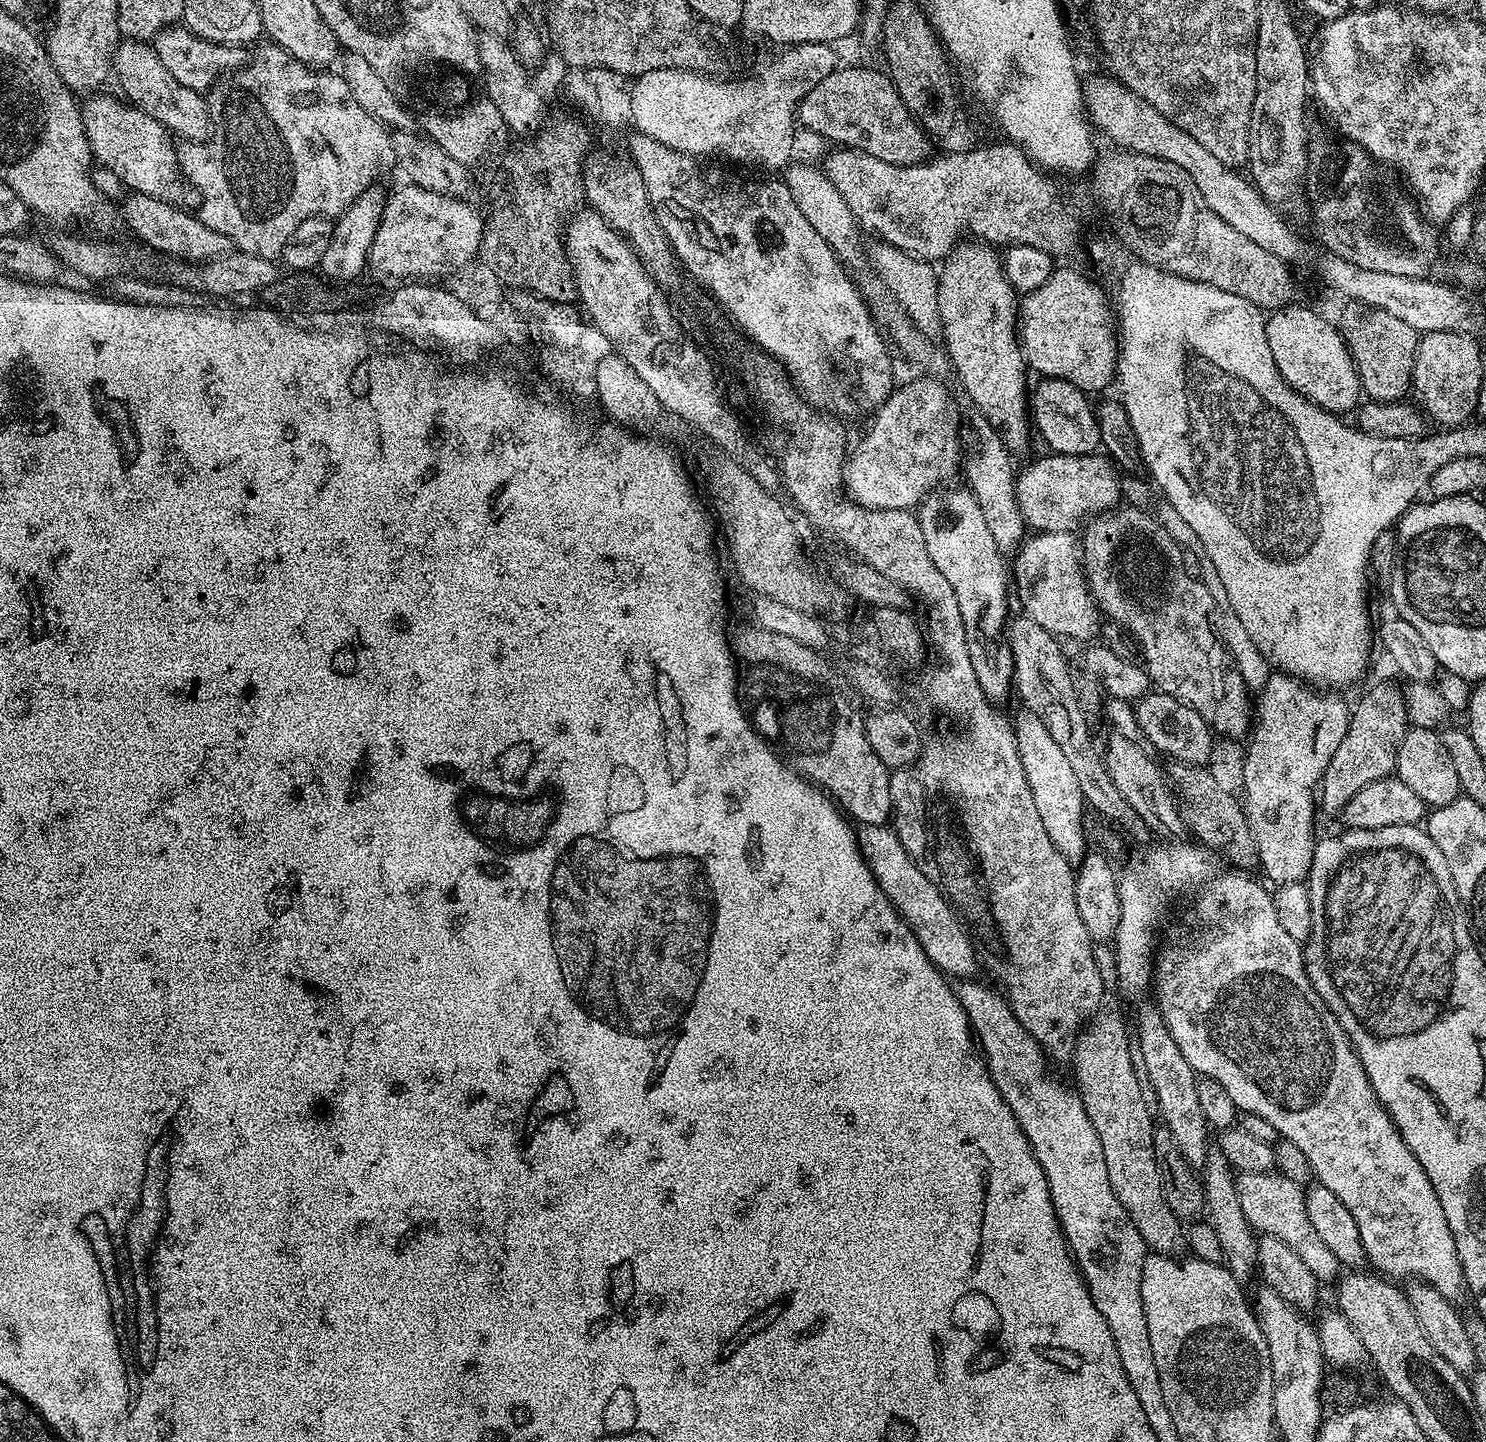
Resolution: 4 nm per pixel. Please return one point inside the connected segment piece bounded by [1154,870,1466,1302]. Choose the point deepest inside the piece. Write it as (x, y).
(1231, 986)

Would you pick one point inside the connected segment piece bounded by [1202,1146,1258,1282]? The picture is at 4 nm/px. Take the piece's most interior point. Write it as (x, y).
(1223, 1210)

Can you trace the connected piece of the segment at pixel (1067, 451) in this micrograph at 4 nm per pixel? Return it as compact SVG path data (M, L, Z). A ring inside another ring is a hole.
M1043 377L1033 387L1030 396L1030 414L1053 453L1064 455L1086 455L1095 453L1100 443L1100 426L1093 405L1087 395L1069 380Z

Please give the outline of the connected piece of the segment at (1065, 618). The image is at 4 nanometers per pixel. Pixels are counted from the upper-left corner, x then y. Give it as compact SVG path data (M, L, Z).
M1037 531L1029 535L1015 549L1016 561L1010 564L1010 572L1016 575L1014 592L1020 595L1023 615L1038 622L1051 636L1088 640L1096 632L1098 609L1088 591L1081 557L1072 553L1072 539L1071 532Z

